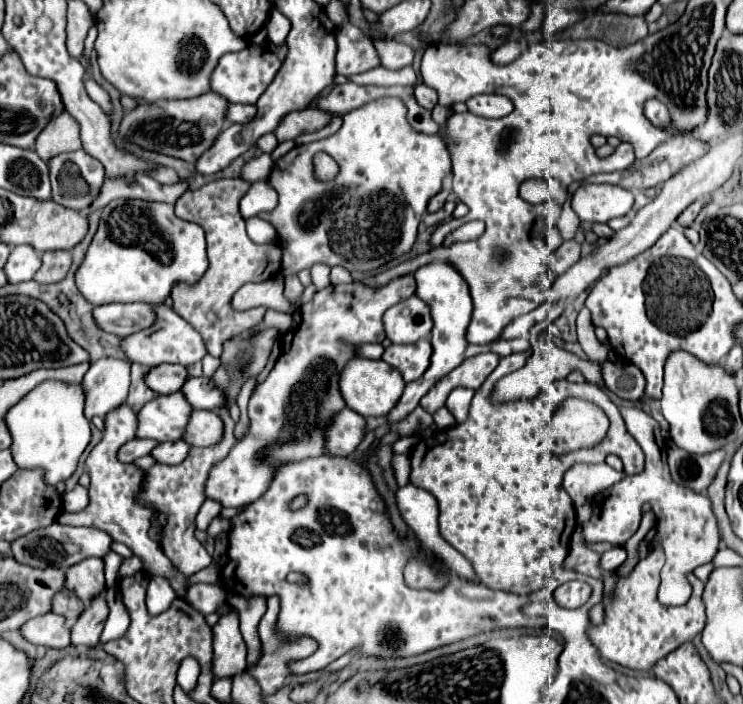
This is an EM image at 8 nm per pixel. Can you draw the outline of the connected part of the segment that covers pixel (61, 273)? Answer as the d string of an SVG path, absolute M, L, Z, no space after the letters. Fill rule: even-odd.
M45 251L43 253L43 265L35 273L37 283L57 283L65 279L67 271L71 267L71 253L69 251Z

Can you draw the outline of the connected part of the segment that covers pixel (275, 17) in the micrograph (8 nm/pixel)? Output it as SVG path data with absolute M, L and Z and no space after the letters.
M275 7L271 9L271 19L267 25L267 33L271 33L271 41L281 45L285 43L285 37L289 33L289 19L285 19Z

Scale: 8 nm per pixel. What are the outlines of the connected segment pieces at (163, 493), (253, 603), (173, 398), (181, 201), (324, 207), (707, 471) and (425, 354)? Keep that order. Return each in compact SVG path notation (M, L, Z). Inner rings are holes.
M219 409L221 419L225 423L225 437L221 443L213 445L213 447L191 447L185 463L179 465L161 465L155 463L151 469L147 469L145 473L145 483L141 489L141 503L153 505L159 513L169 513L169 523L165 527L165 537L163 537L163 553L171 559L171 563L177 567L177 571L181 571L185 577L205 569L209 563L215 560L205 547L197 541L195 537L195 517L205 501L205 479L209 479L209 467L213 467L213 463L219 463L221 459L225 459L225 455L229 455L231 447L235 445L235 437L233 437L233 421L225 409Z
M229 593L229 603L239 607L241 613L241 633L247 646L247 665L249 667L259 663L261 659L261 639L257 633L257 625L259 619L265 613L265 599L263 597L253 597L253 599L245 599L239 597L235 593Z
M181 391L157 395L137 413L137 437L155 439L159 443L183 439L191 413L193 407L189 407L189 401L181 395Z
M241 177L237 179L215 179L207 185L203 185L201 189L197 191L187 191L185 195L181 195L175 203L175 215L185 219L185 221L193 221L197 225L201 225L207 233L207 255L209 255L209 269L207 273L203 275L203 279L195 285L195 287L189 287L189 285L183 285L179 283L173 293L171 293L171 299L173 299L173 309L177 315L181 315L205 341L205 347L207 347L207 353L213 355L213 357L221 357L221 351L223 351L223 345L245 333L247 329L251 329L253 325L257 325L261 319L263 319L263 313L265 313L265 307L255 307L255 309L249 309L249 311L235 311L231 307L231 299L235 295L235 291L239 287L243 287L245 283L249 281L263 281L267 279L267 275L273 275L277 269L279 269L279 261L281 261L281 249L279 249L279 243L265 243L265 245L259 245L259 243L253 243L245 231L245 221L243 217L239 215L237 211L237 203L239 203L239 189L247 189L247 181L243 181Z
M385 97L363 105L361 117L359 109L345 113L341 129L331 137L297 145L285 157L281 157L269 175L269 183L279 193L279 205L271 213L263 213L259 217L269 221L279 233L283 249L283 273L299 273L303 269L311 269L315 263L325 263L329 267L341 265L349 271L371 271L411 251L427 203L441 191L441 181L449 171L451 155L443 139L439 135L413 131L407 121L405 105L399 99ZM319 151L329 153L341 169L339 175L329 183L321 183L313 177L311 159Z
M673 445L667 451L673 481L697 493L703 493L703 489L709 487L723 457L725 457L723 449L717 449L709 455L689 455L687 451L681 451L681 447Z
M421 339L413 345L389 345L383 353L383 361L399 369L403 379L409 383L419 379L421 373L427 371L431 351L433 349L427 339Z

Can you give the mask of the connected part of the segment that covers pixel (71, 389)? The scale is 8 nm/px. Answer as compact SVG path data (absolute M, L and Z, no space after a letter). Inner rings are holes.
M45 381L13 405L5 415L5 423L13 437L11 451L15 463L21 469L43 469L45 483L53 487L69 479L91 437L89 421L83 417L83 401L81 385Z

